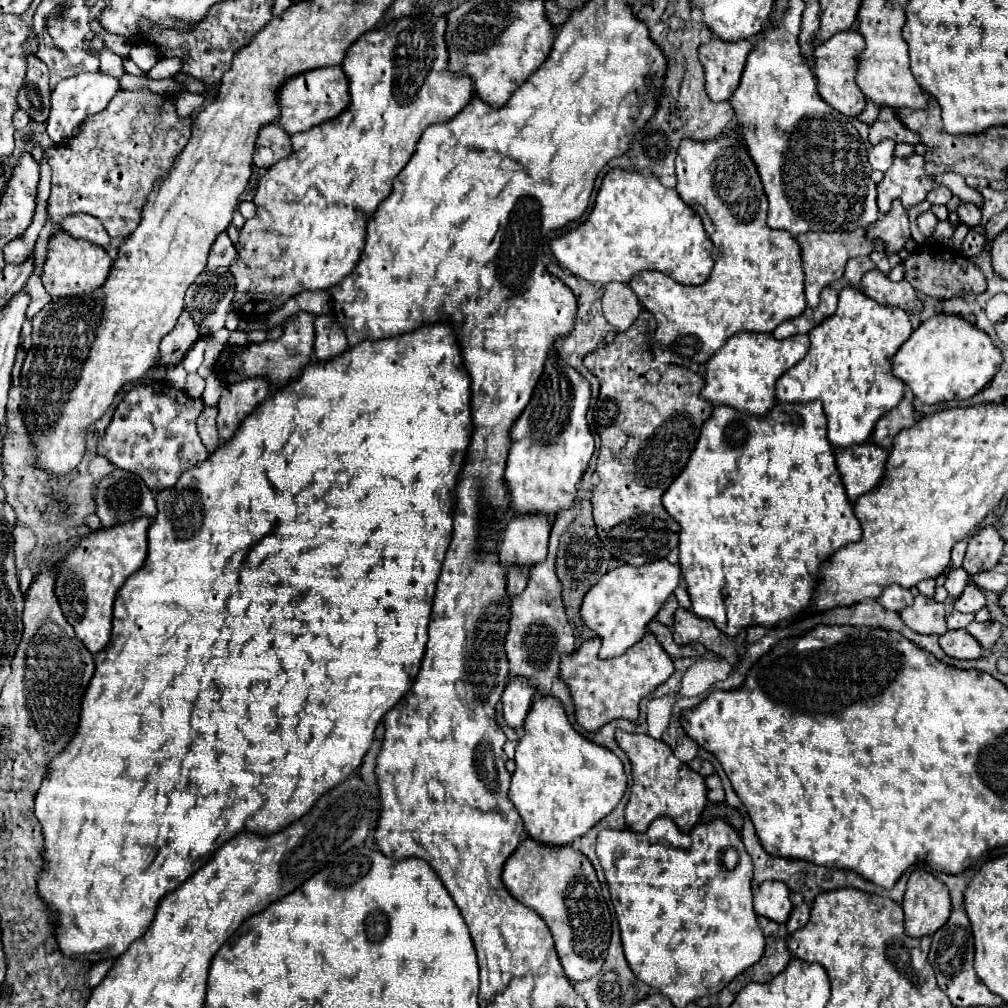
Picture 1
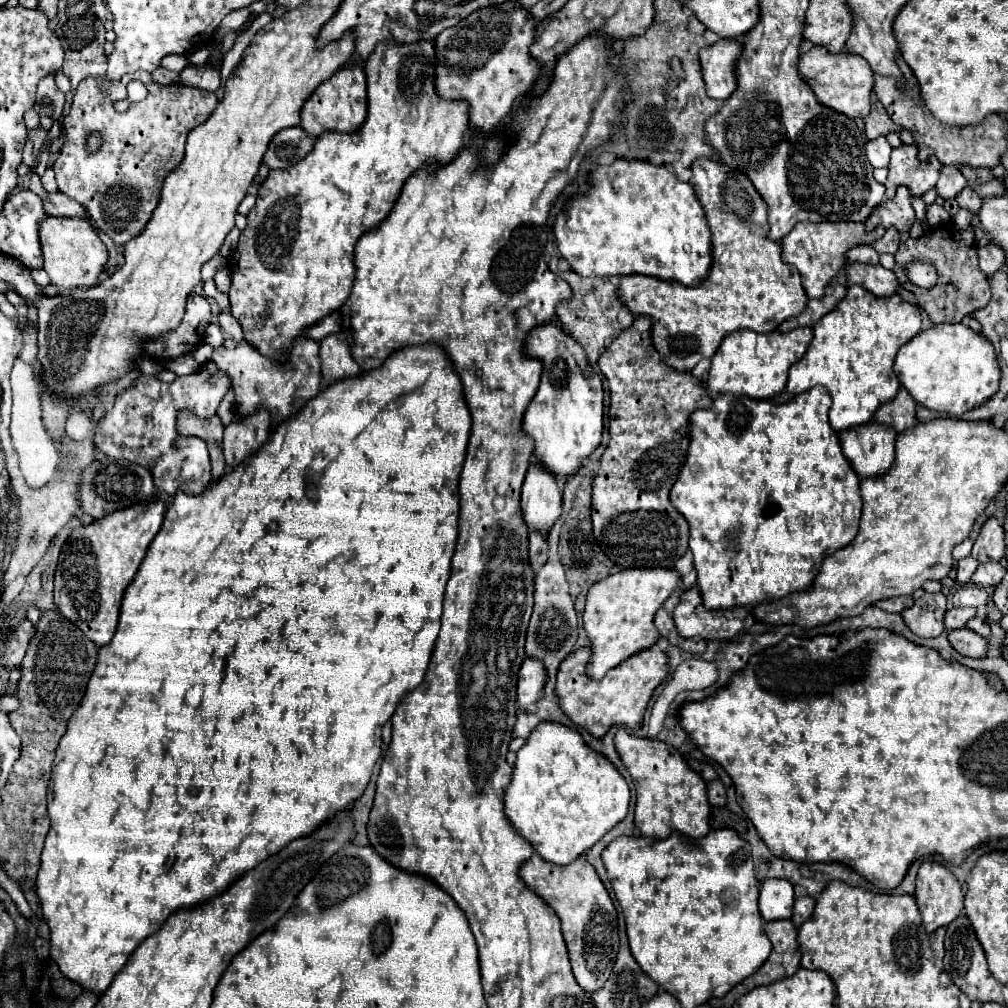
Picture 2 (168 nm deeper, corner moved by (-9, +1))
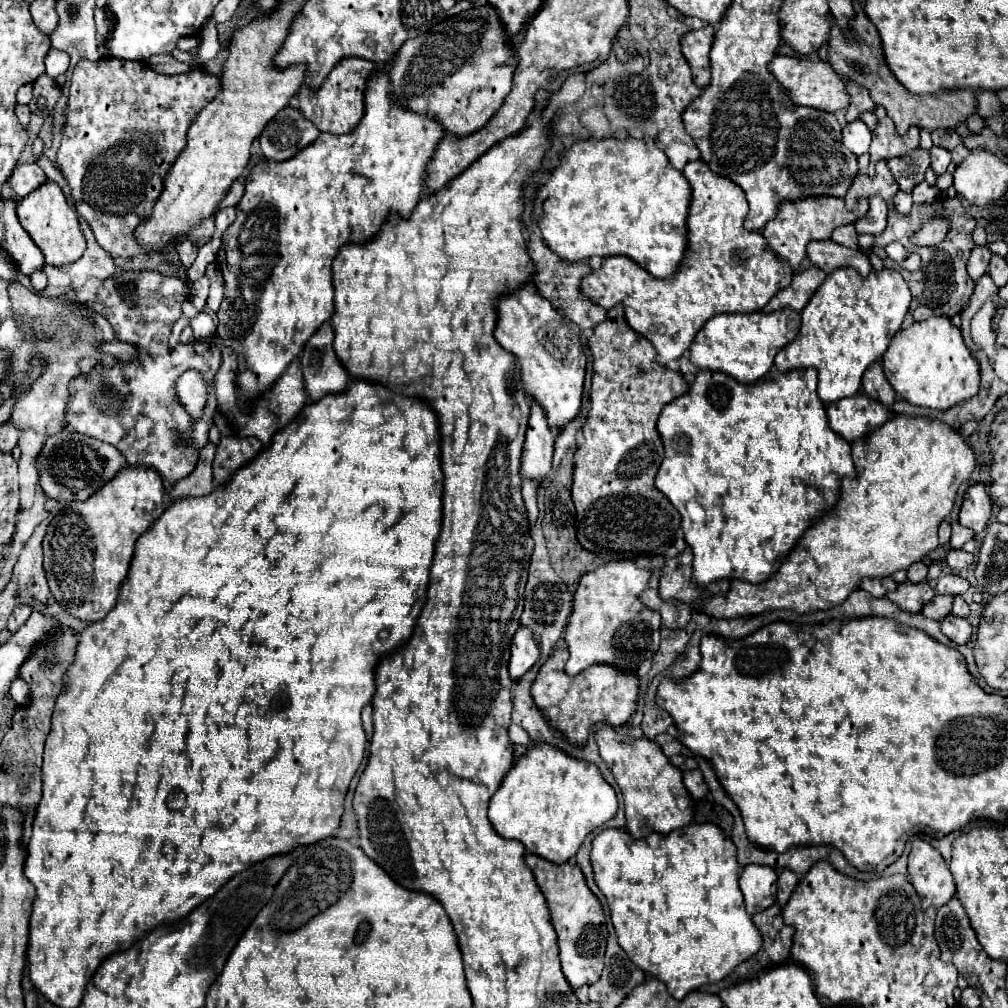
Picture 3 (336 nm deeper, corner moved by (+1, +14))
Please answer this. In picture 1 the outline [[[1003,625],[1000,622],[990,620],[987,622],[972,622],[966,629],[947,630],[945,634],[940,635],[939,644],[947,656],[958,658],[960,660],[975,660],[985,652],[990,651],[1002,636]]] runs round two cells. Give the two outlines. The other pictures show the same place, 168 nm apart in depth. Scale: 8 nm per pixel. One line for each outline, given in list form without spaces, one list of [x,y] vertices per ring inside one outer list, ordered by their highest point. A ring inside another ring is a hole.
[[[990,620],[987,622],[972,622],[966,628],[970,636],[973,636],[985,652],[990,651],[1002,636],[1003,625],[1000,622]]]
[[[966,629],[947,630],[940,635],[939,644],[947,656],[960,660],[975,660],[985,654],[981,644]]]

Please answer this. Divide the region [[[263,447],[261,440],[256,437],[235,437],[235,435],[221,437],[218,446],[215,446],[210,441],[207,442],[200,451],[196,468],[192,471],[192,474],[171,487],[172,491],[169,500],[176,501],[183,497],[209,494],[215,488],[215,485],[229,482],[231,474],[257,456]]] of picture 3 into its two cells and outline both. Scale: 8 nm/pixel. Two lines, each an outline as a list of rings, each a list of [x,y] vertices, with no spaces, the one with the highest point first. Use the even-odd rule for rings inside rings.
[[[221,437],[213,461],[215,485],[229,482],[231,474],[257,456],[263,447],[261,440],[256,437]]]
[[[210,441],[204,445],[192,474],[171,487],[170,501],[188,496],[204,496],[212,492],[215,488],[213,477],[215,450],[216,446]]]

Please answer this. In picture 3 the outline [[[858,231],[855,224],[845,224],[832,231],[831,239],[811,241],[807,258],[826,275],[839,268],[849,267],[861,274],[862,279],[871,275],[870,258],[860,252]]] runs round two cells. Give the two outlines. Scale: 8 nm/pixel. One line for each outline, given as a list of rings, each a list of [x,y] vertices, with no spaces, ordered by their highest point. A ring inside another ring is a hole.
[[[845,224],[832,231],[831,240],[851,250],[860,250],[858,236],[855,224]]]
[[[831,239],[811,241],[807,247],[807,258],[826,272],[826,275],[839,268],[849,267],[859,272],[864,279],[873,271],[866,254],[837,244]]]

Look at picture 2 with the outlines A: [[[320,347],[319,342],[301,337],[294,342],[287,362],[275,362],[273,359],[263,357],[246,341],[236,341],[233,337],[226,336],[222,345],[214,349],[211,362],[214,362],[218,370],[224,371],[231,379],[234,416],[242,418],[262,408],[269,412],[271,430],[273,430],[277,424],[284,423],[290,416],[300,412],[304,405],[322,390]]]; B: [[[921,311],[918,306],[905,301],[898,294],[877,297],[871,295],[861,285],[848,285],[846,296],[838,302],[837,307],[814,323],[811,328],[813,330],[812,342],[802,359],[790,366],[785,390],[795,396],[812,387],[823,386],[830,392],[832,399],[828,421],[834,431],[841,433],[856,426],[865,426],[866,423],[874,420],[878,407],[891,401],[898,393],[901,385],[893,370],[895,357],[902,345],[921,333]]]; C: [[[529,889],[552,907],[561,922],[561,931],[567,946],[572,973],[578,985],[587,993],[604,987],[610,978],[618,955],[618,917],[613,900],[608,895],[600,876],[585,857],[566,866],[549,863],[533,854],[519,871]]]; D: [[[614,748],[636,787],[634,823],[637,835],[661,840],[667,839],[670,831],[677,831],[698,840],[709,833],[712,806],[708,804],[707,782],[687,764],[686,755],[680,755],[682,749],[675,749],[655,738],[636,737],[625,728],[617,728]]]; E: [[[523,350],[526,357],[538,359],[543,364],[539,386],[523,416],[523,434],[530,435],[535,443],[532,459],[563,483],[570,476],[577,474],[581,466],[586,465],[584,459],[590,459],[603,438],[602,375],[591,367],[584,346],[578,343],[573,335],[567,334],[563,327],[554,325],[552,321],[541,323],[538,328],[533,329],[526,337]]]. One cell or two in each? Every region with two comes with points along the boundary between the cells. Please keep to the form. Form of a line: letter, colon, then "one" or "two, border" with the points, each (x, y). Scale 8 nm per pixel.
A: one
B: one
C: one
D: one
E: one

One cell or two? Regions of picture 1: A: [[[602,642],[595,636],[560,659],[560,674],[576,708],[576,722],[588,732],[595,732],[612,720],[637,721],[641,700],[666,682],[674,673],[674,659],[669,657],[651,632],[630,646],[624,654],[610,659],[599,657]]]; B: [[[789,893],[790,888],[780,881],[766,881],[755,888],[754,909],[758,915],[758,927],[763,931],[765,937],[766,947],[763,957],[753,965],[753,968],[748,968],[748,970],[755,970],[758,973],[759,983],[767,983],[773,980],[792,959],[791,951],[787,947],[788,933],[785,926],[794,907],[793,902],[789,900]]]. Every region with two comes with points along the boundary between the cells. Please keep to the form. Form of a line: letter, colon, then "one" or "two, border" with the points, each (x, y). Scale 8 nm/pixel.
A: one
B: two, border (758, 916), (761, 915), (772, 919), (777, 923), (784, 923)

